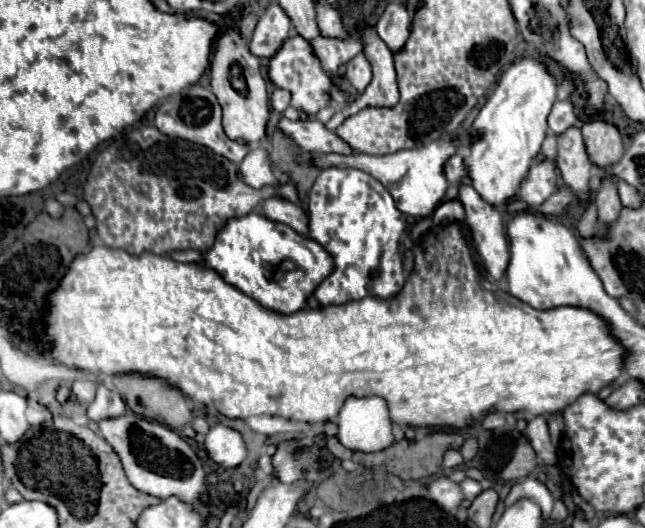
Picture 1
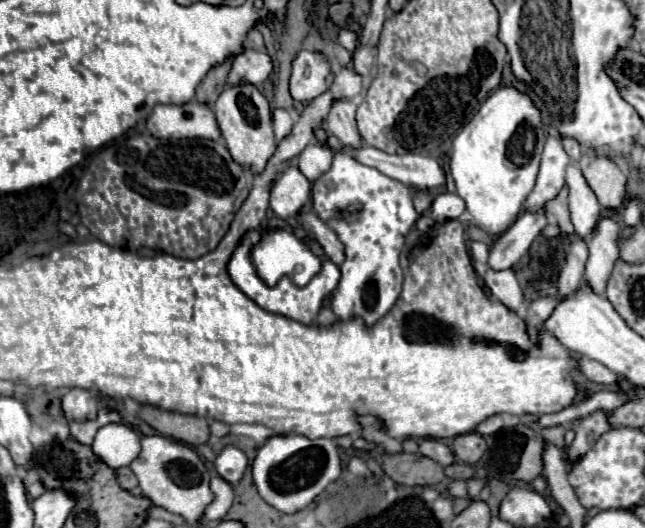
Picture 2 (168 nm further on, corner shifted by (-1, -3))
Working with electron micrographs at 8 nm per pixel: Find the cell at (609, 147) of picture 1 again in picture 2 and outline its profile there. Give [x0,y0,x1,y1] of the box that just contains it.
[580,155,628,211]

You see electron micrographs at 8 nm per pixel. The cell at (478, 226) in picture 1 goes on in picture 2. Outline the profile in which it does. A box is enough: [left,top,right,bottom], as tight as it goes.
[484,269,524,313]

